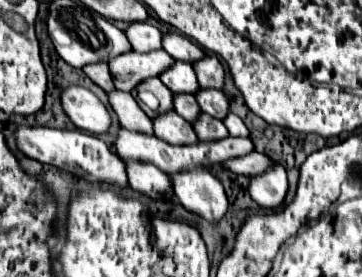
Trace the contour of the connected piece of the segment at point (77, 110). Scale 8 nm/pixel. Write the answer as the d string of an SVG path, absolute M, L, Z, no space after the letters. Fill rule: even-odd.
M68 87L62 93L62 107L70 121L88 133L104 135L110 131L112 119L102 101L84 87Z

